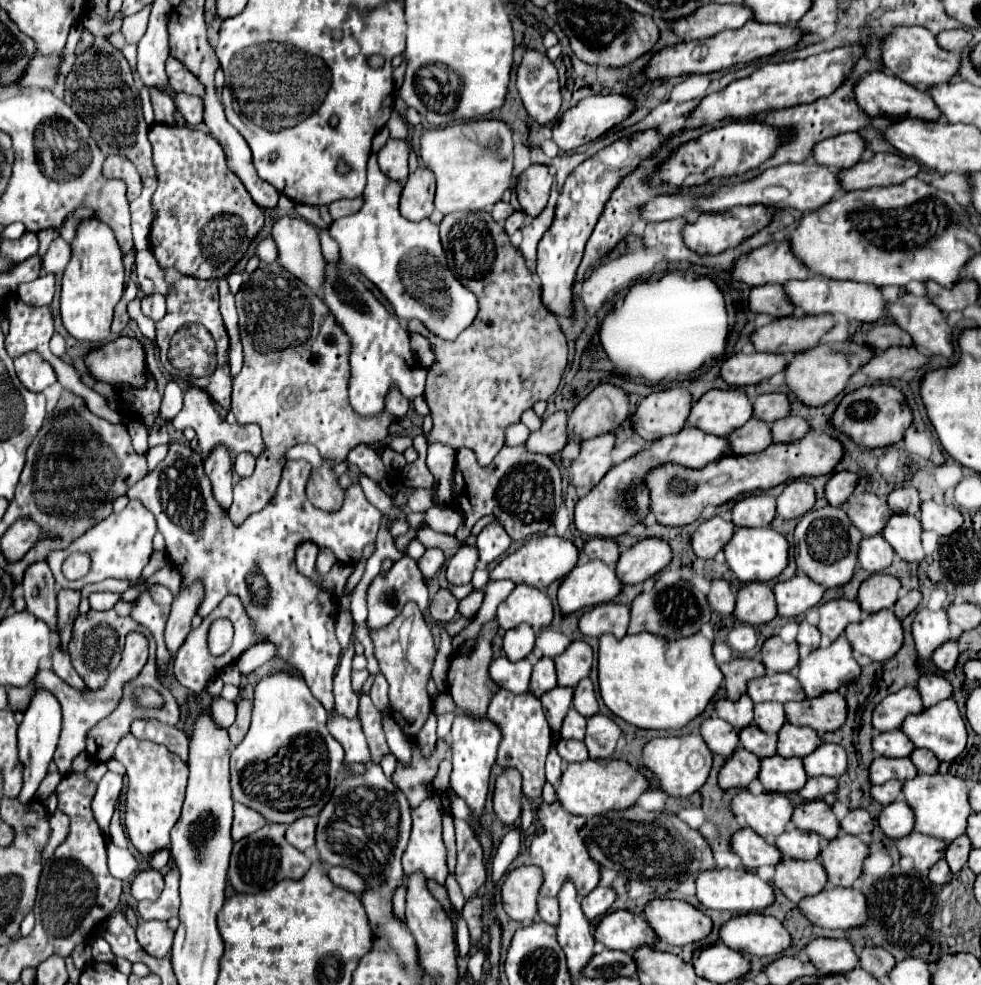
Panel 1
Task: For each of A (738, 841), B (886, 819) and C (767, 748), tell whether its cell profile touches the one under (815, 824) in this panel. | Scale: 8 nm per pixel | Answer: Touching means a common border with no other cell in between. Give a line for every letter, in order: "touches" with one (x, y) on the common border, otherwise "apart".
A: apart
B: apart
C: apart

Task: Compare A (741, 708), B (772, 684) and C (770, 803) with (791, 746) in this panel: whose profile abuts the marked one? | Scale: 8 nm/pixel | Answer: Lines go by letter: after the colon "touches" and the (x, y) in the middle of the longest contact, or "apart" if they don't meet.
A: apart
B: apart
C: apart

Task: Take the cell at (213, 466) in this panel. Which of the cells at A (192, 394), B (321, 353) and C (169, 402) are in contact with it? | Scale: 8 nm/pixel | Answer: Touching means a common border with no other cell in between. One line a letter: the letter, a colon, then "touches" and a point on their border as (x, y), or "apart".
A: touches (224, 449)
B: touches (232, 499)
C: apart

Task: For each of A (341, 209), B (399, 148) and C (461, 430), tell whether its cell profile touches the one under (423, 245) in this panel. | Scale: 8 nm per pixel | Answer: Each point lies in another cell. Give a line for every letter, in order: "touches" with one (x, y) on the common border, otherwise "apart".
A: touches (354, 212)
B: touches (385, 174)
C: touches (459, 282)

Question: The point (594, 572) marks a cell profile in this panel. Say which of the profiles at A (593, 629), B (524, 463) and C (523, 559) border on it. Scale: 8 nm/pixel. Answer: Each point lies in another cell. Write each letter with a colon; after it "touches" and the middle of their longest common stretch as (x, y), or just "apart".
A: touches (598, 604)
B: apart
C: touches (571, 571)

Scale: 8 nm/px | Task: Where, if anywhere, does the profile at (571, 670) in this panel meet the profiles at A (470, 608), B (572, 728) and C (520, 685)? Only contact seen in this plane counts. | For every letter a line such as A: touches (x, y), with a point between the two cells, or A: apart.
A: apart
B: apart
C: apart

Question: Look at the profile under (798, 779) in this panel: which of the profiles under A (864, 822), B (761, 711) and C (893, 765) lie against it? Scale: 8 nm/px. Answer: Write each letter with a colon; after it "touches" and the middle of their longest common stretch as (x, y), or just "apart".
A: apart
B: apart
C: apart

